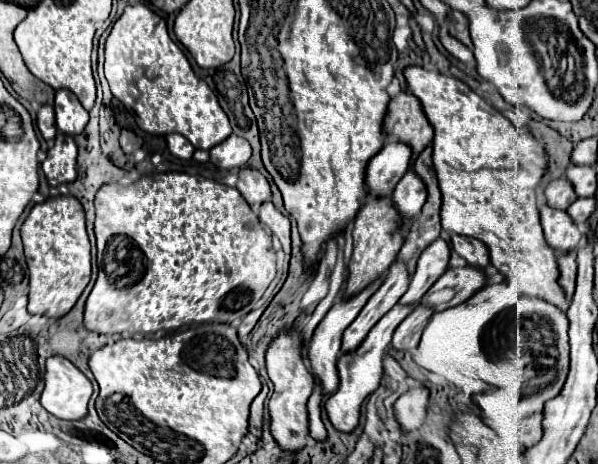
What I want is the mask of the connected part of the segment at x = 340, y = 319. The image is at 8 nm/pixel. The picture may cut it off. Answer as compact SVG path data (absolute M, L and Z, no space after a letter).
M379 277L377 281L373 281L373 285L365 287L365 291L361 291L361 293L357 293L357 295L353 295L353 297L341 299L337 305L333 305L333 307L329 309L329 313L325 315L325 319L317 325L317 329L315 329L313 337L311 337L311 343L309 343L309 353L307 353L307 357L309 357L309 361L311 361L311 369L319 369L319 381L321 381L321 385L323 385L323 389L325 389L325 395L333 393L333 391L337 389L337 385L339 385L337 365L335 365L335 363L337 363L337 355L339 355L339 349L341 349L341 335L343 335L343 331L345 331L345 329L349 327L349 323L359 315L359 311L361 311L363 305L369 301L369 297L381 287L383 279L385 279L385 277Z

